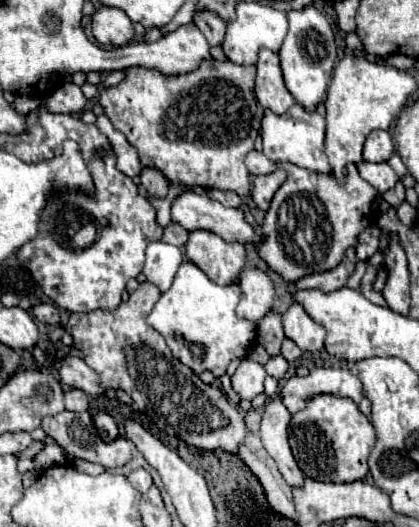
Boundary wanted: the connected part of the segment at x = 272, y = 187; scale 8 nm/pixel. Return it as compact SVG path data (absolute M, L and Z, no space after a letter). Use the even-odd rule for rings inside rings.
M275 169L273 173L269 175L259 175L253 179L253 191L251 191L251 197L255 201L255 205L263 211L267 211L275 191L283 185L283 181L287 179L287 171L285 169Z

